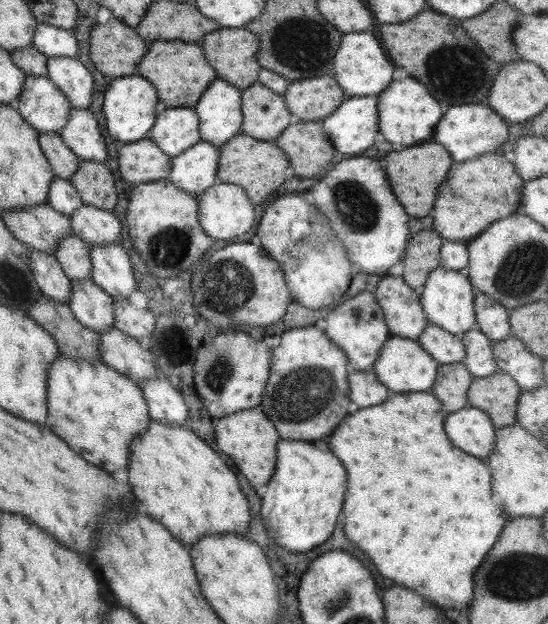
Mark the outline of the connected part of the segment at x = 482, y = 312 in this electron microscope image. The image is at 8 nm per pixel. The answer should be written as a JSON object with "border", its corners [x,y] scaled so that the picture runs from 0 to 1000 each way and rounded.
{"border":[[[881,470],[863,476],[867,526],[874,527],[898,548],[922,543],[932,537],[927,516],[929,498],[900,478],[889,478]]]}

